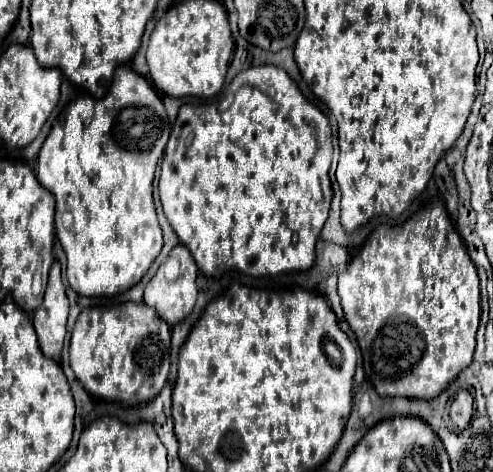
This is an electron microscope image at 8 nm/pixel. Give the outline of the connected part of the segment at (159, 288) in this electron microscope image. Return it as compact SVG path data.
M177 245L171 251L181 263L181 271L175 279L167 279L163 267L157 269L155 277L145 287L145 303L155 307L159 317L171 327L181 323L195 307L197 301L197 265L185 245Z

